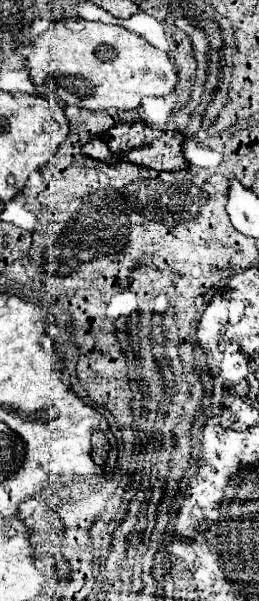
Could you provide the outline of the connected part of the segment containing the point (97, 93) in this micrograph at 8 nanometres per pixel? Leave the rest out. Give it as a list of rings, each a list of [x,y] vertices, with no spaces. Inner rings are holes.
[[[59,20],[47,32],[35,38],[33,52],[27,58],[29,74],[35,82],[37,94],[45,94],[45,88],[53,92],[67,106],[81,106],[93,112],[117,108],[135,110],[147,96],[165,96],[177,88],[177,70],[167,52],[155,48],[145,38],[129,32],[121,26],[109,26],[89,20]]]

